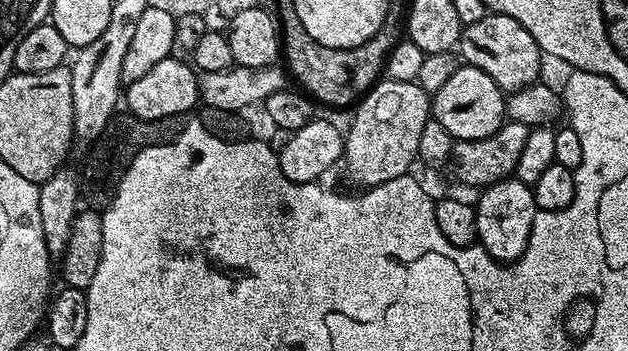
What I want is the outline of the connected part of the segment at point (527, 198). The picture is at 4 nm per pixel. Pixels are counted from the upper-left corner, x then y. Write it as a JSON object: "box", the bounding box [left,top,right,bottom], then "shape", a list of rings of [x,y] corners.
{"box":[473,178,539,262],"shape":[[[516,178],[498,180],[495,184],[481,189],[477,193],[478,202],[473,205],[476,218],[477,243],[492,259],[499,262],[513,262],[528,246],[532,222],[539,209],[534,201],[534,189],[531,185]]]}

